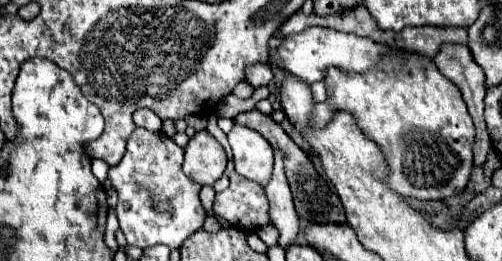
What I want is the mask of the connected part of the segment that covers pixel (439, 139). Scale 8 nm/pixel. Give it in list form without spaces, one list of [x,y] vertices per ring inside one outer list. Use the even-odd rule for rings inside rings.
[[[416,53],[416,57],[404,57],[404,61],[400,61],[400,57],[388,57],[388,61],[380,61],[380,65],[368,73],[344,73],[340,69],[328,69],[324,83],[328,99],[314,105],[310,125],[324,129],[336,111],[350,113],[360,131],[384,153],[388,165],[388,177],[384,181],[390,189],[414,199],[446,199],[464,191],[472,169],[474,125],[462,101],[460,89],[436,69],[432,59],[420,53]]]

